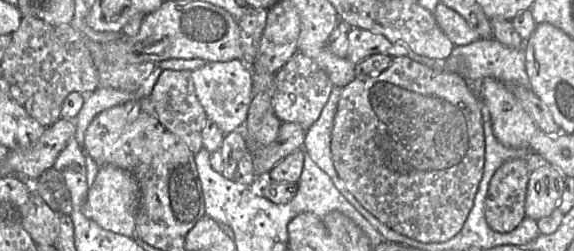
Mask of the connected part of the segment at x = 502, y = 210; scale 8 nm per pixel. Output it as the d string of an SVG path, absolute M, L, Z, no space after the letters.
M523 159L508 160L493 174L485 199L485 219L493 231L511 232L524 219L529 174Z

